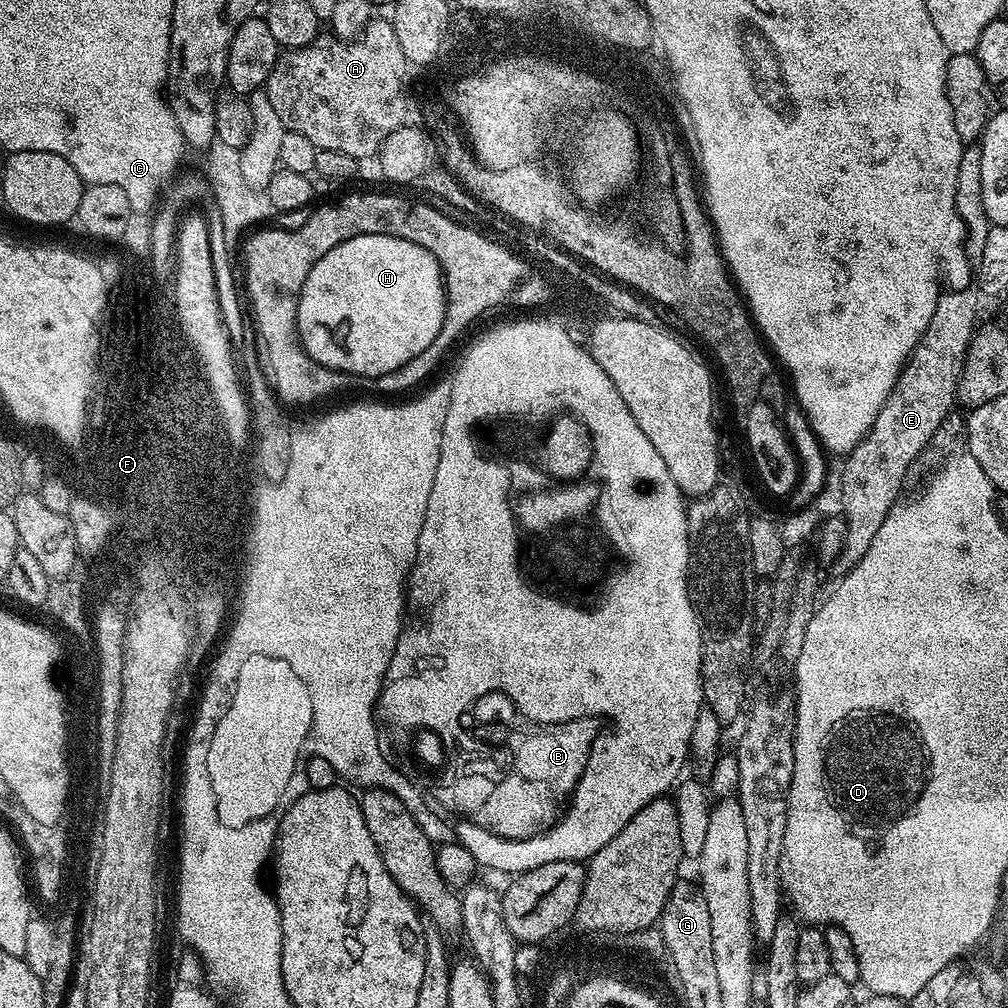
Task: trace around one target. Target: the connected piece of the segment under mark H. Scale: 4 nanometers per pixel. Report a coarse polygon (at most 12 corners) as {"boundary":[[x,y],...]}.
{"boundary":[[355,236],[312,267],[296,332],[384,378],[438,338],[436,255]]}

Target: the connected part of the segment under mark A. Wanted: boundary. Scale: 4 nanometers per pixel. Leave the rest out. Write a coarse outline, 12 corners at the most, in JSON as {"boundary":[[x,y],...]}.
{"boundary":[[389,19],[276,60],[285,131],[357,160],[407,121]]}

